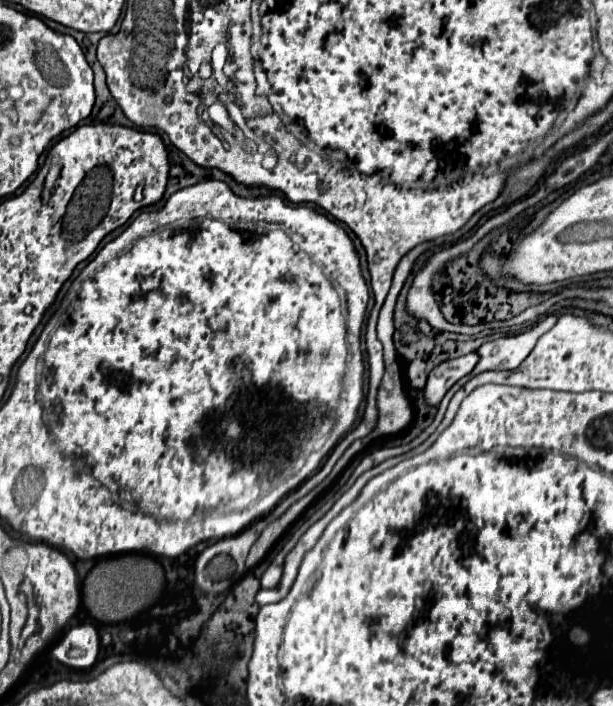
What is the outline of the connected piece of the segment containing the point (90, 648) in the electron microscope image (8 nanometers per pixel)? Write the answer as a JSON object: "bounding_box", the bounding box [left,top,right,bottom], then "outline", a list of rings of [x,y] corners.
{"bounding_box":[49,624,99,668],"outline":[[[91,624],[67,628],[49,648],[49,654],[73,668],[89,668],[99,654],[99,636]]]}

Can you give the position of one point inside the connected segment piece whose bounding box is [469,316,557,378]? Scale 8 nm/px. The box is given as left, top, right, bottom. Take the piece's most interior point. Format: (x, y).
(504, 353)

